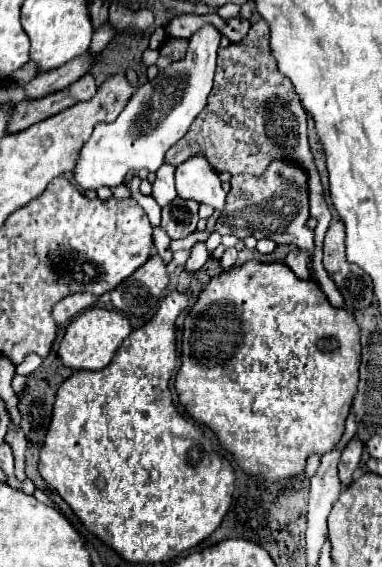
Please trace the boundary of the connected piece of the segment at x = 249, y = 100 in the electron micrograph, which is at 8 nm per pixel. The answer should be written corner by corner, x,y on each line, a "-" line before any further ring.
265,20
255,22
241,42
229,44
227,48
219,48
211,100
207,108
195,118
185,138
181,138
175,146
169,148
165,162
179,166
193,154
205,154
207,162
213,166
215,172
229,172
233,176
247,172
259,178
273,160
301,164
301,168
307,172
309,212
313,218
317,218
317,244
313,254
313,268
319,278
317,282
335,308
345,308
345,302
335,282
327,276
321,264
321,246
331,222
331,212
325,204
323,186
319,182
319,174
313,164
313,156
307,142
307,112
301,106
293,82
277,70
277,62
269,52
269,26

